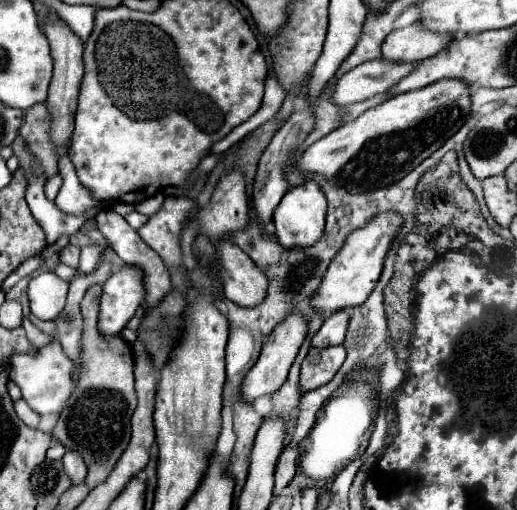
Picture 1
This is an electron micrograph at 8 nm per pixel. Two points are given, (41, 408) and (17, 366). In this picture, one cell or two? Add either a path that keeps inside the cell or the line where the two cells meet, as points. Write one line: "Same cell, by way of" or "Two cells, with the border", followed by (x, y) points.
Same cell, by way of (42, 383)

